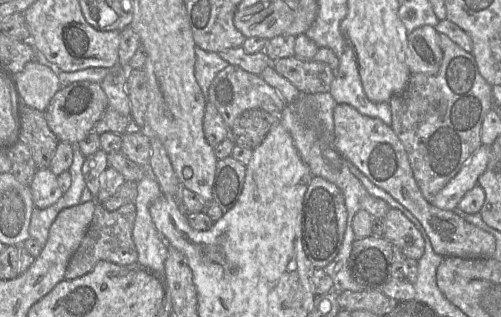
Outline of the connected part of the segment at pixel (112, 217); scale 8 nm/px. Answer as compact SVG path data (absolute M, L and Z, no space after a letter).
M96 203L90 225L66 268L64 279L74 280L93 270L99 261L108 261L117 265L130 265L138 260L138 253L132 239L132 230L136 219L135 204L128 203L117 210L108 211L102 204Z

